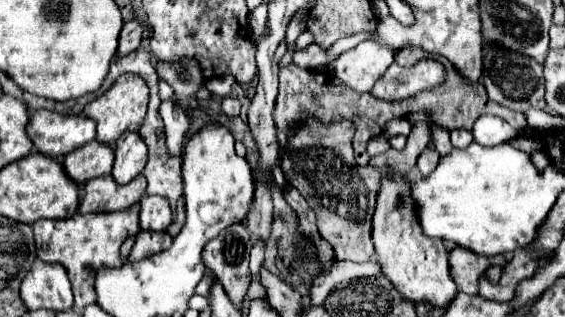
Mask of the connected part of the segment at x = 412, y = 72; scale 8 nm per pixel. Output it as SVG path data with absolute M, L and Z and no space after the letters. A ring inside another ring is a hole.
M432 59L420 61L416 67L400 67L392 63L382 79L372 87L372 95L384 101L402 101L414 97L422 89L438 87L438 83L446 81L444 65Z

